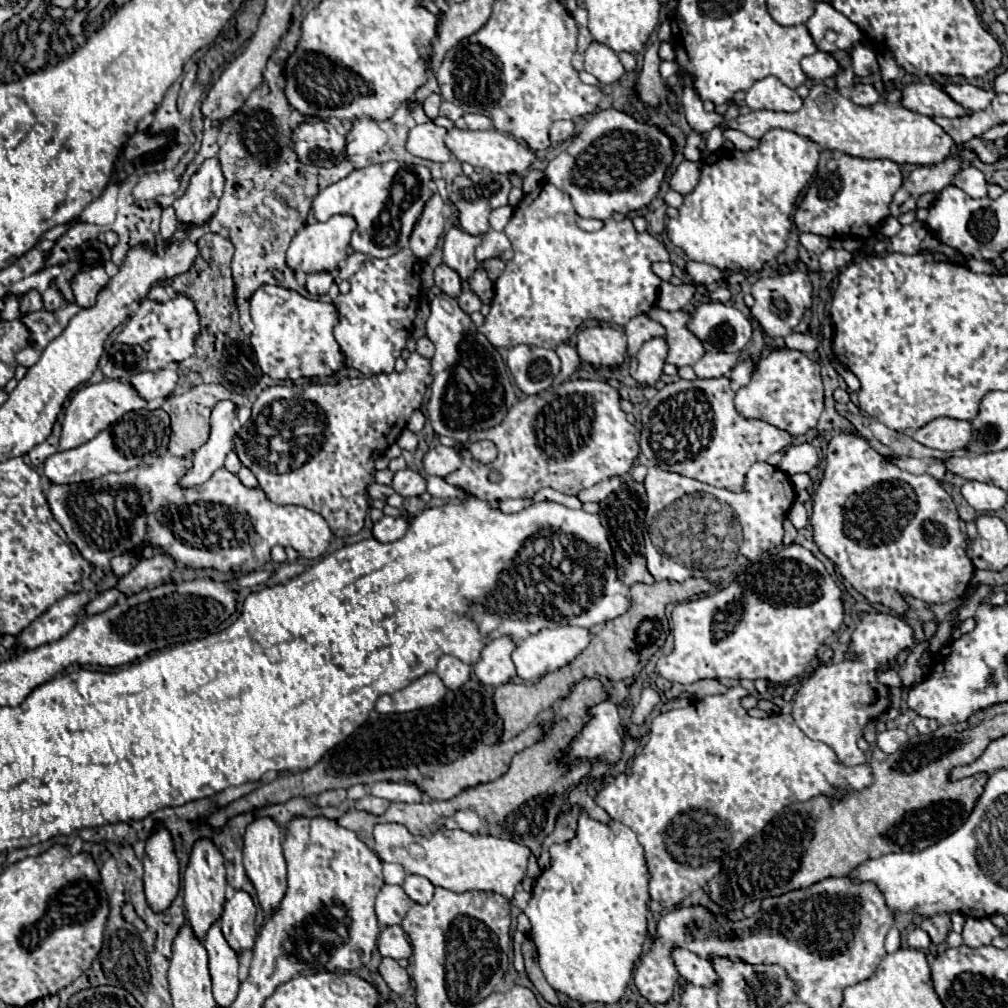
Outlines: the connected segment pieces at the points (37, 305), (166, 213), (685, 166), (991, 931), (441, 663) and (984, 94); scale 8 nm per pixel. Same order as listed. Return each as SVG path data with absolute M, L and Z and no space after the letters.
M36 290L26 292L20 296L20 312L36 312L42 310L42 296Z
M166 206L162 210L162 222L160 222L160 236L162 236L162 240L168 240L174 234L176 228L178 228L178 220L176 220L174 208Z
M684 160L678 164L676 172L670 176L670 188L680 194L688 194L698 184L698 178L700 178L700 162Z
M966 918L966 926L962 930L962 938L964 944L970 948L978 948L978 946L986 946L990 944L992 938L1000 936L1002 930L996 928L989 918Z
M442 656L438 660L436 674L440 676L440 680L444 682L446 688L458 690L462 684L466 684L470 680L470 666L464 664L462 660L458 660L456 656Z
M946 84L944 90L946 90L958 104L962 104L964 108L976 110L976 112L978 112L978 110L988 110L992 98L996 96L996 92L988 92L988 90L970 86L970 84Z

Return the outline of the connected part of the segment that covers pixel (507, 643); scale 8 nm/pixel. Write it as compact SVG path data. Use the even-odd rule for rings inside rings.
M498 638L484 646L480 660L474 664L476 678L486 686L500 686L516 676L512 652L516 644L510 638Z

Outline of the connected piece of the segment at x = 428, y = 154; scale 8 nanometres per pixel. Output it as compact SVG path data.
M434 122L416 124L408 130L406 150L418 158L426 158L434 162L448 162L452 160L452 154L444 146L444 134L446 134L446 128L440 128Z

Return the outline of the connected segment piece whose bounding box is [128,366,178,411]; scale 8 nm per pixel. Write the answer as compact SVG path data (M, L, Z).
M172 366L156 372L140 372L128 382L140 394L140 398L144 398L148 404L152 403L153 411L159 409L171 395L178 382L178 370Z

